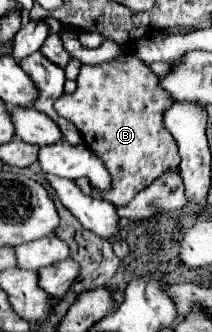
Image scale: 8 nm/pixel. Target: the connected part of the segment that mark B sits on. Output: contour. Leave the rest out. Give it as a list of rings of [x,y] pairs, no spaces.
[[[128,53],[100,65],[82,65],[76,83],[78,87],[72,95],[62,95],[56,101],[56,111],[76,125],[86,147],[102,159],[112,175],[112,189],[106,193],[92,189],[84,179],[76,179],[84,195],[106,199],[114,207],[124,207],[160,175],[178,169],[178,145],[164,127],[164,113],[174,99],[158,85],[158,77],[148,63]]]

